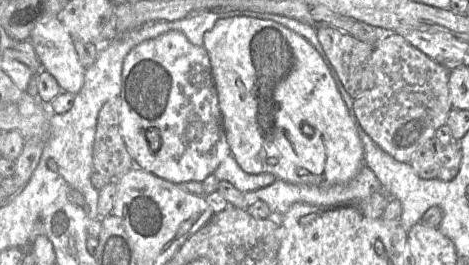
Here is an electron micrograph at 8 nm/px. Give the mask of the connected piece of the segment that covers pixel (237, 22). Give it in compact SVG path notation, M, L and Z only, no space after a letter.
M238 16L219 19L204 34L203 47L210 58L226 140L245 172L271 173L290 183L332 186L351 180L365 165L354 111L346 106L318 51L303 36L272 20Z

